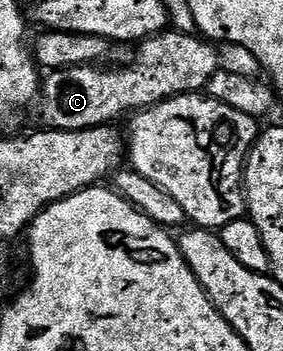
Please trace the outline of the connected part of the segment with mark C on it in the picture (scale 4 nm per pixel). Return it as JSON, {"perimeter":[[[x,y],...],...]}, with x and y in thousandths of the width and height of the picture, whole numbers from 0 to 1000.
{"perimeter":[[[583,85],[565,100],[495,117],[481,137],[484,162],[445,194],[357,194],[371,188],[332,188],[318,179],[177,202],[163,214],[173,219],[163,228],[155,219],[138,251],[145,330],[173,350],[163,356],[177,368],[223,376],[290,376],[300,365],[350,365],[389,348],[413,348],[399,342],[420,339],[424,330],[452,333],[459,325],[534,308],[544,296],[601,285],[608,274],[721,254],[735,228],[774,199],[770,140],[749,123],[714,120],[693,100]]]}

